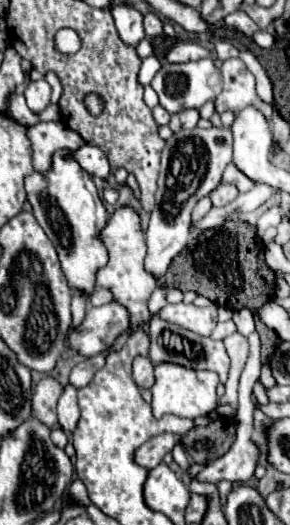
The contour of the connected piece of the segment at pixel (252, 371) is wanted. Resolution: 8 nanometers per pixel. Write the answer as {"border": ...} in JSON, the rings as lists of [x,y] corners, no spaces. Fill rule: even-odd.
{"border":[[[254,331],[250,337],[250,355],[244,367],[244,373],[240,377],[240,393],[238,393],[238,415],[236,415],[236,425],[238,425],[238,433],[236,433],[236,441],[232,443],[232,447],[218,459],[210,461],[204,469],[198,471],[196,479],[198,481],[208,481],[208,483],[218,483],[222,479],[228,479],[232,483],[246,483],[256,469],[256,461],[258,461],[258,447],[252,443],[250,433],[252,433],[252,419],[250,413],[254,413],[254,401],[252,401],[252,385],[258,381],[260,377],[260,367],[262,367],[262,359],[260,359],[260,339],[258,333]]]}

